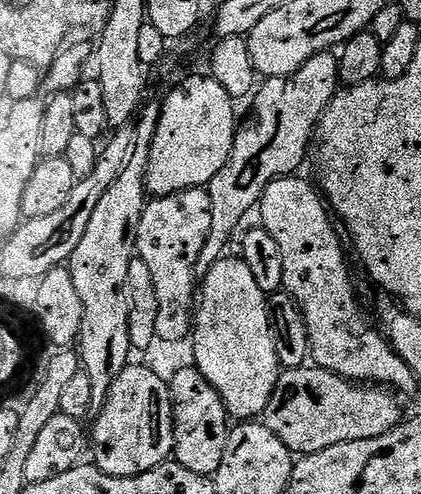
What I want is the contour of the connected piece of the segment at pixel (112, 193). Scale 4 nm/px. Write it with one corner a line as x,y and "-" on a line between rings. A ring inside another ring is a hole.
146,103
136,119
137,141
129,155
123,174
103,194
99,206
91,213
91,223
79,241
79,246
67,261
71,278
75,278
75,291
83,302
83,322
79,337
79,355
83,370
91,377
91,398
94,405
105,403
115,378
131,362
129,352
134,351
131,342
131,286
129,271
135,258
137,231
147,203
147,166
151,158
151,146
155,130
159,126
161,104

